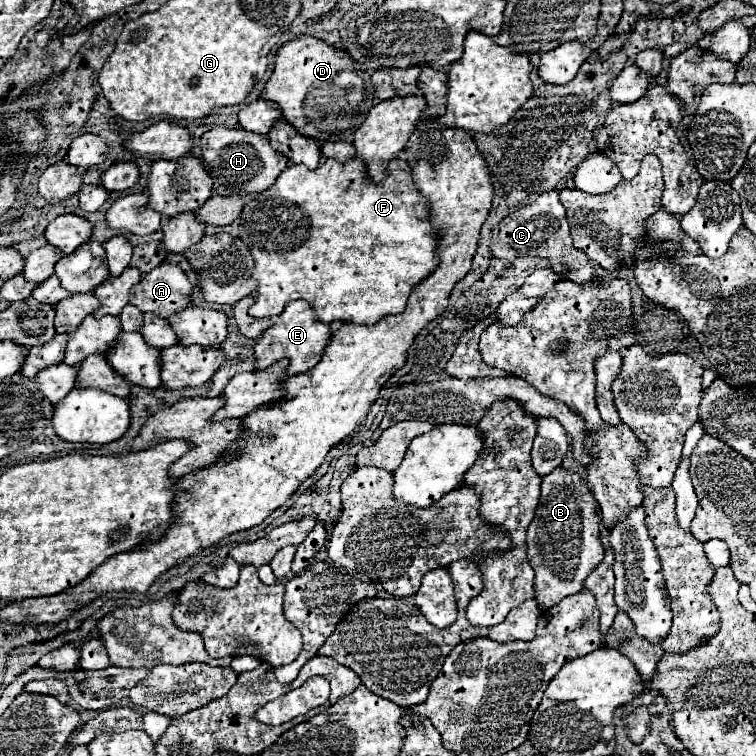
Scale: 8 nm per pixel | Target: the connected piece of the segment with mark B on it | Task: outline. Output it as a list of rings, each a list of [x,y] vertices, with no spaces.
[[[555,468],[543,478],[541,500],[527,528],[527,544],[527,558],[535,570],[535,600],[541,610],[549,610],[563,598],[581,592],[585,578],[603,562],[603,544],[599,542],[595,498],[579,474]]]

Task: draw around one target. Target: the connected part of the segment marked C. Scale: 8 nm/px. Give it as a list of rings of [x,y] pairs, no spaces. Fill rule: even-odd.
[[[557,190],[543,192],[535,204],[525,206],[503,218],[491,232],[491,252],[495,258],[515,260],[521,256],[539,256],[547,258],[551,270],[561,276],[561,280],[571,280],[577,284],[595,284],[597,282],[597,268],[571,244],[569,224],[565,218],[565,208],[559,202]]]

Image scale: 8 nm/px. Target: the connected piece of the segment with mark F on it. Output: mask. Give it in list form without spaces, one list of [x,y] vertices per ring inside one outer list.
[[[327,158],[315,170],[291,164],[271,188],[243,208],[239,220],[233,222],[229,230],[233,234],[237,232],[255,256],[253,278],[259,286],[255,304],[249,308],[253,318],[277,316],[287,302],[303,298],[311,302],[319,320],[325,324],[377,324],[388,314],[403,312],[412,288],[439,264],[439,236],[431,224],[431,206],[415,188],[411,172],[389,172],[383,182],[373,182],[367,178],[367,168],[361,158],[353,158],[347,164]]]

